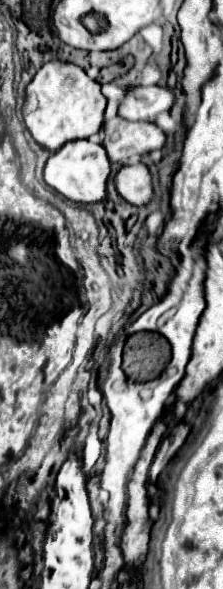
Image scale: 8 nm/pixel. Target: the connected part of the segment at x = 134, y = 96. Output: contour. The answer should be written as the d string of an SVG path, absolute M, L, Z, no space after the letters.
M127 87L119 103L119 115L129 121L155 121L163 111L169 111L175 97L165 87Z

